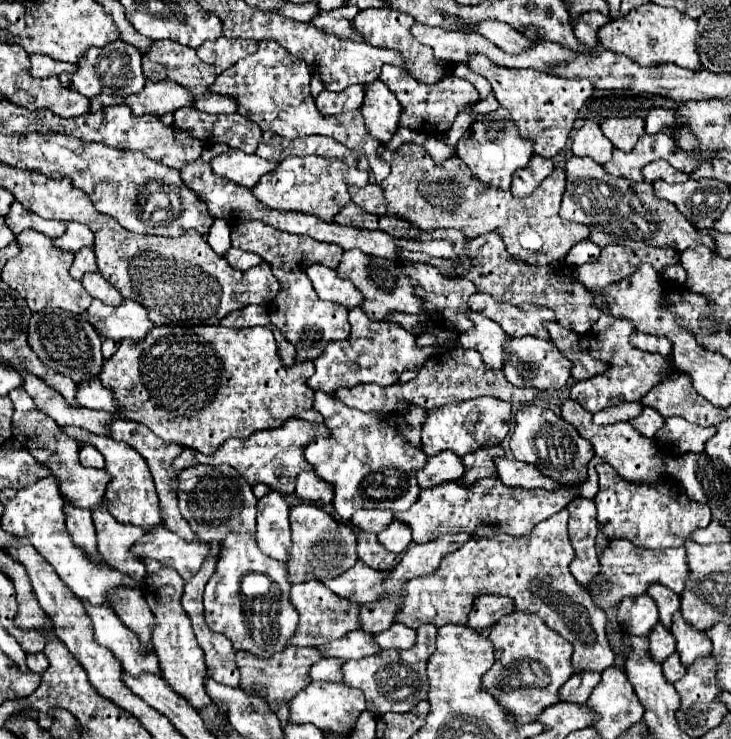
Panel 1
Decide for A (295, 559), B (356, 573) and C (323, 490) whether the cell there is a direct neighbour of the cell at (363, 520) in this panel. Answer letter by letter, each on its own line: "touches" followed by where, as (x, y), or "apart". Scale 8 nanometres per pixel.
A: touches (351, 526)
B: apart
C: apart

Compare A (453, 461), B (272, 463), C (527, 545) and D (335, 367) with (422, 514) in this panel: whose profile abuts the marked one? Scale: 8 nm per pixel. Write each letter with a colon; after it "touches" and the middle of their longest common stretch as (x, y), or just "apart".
A: touches (438, 485)
B: apart
C: touches (519, 535)
D: apart

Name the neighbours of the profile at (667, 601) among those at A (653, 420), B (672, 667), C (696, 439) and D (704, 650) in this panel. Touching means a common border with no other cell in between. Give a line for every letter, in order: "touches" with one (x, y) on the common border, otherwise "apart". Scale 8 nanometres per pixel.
A: apart
B: apart
C: apart
D: touches (672, 619)

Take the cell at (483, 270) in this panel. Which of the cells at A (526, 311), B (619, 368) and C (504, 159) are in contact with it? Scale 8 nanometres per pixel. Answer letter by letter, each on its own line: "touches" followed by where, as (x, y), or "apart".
A: touches (518, 304)
B: touches (593, 323)
C: apart

